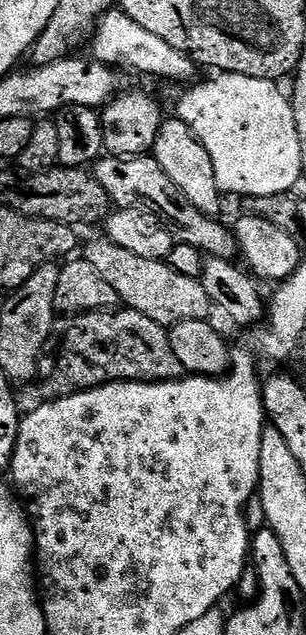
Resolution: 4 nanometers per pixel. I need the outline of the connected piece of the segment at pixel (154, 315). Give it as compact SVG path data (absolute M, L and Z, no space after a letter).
M100 236L96 242L88 244L85 261L93 264L97 272L101 272L101 277L113 287L113 292L117 292L120 303L126 309L141 312L141 316L149 316L149 320L157 320L157 324L170 328L185 320L204 320L208 317L207 313L212 313L213 307L209 300L209 292L205 292L200 279L181 276L181 272L174 270L166 261L134 255L128 249L111 242L106 236Z

